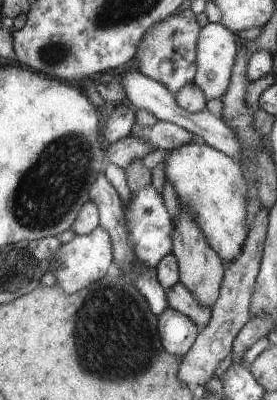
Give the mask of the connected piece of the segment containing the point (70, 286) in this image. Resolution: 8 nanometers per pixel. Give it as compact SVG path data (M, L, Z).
M98 226L88 234L74 235L70 241L66 241L60 246L55 257L51 259L49 270L65 292L74 293L102 278L113 261L114 252L111 250L111 237L107 231L104 231L104 228Z

